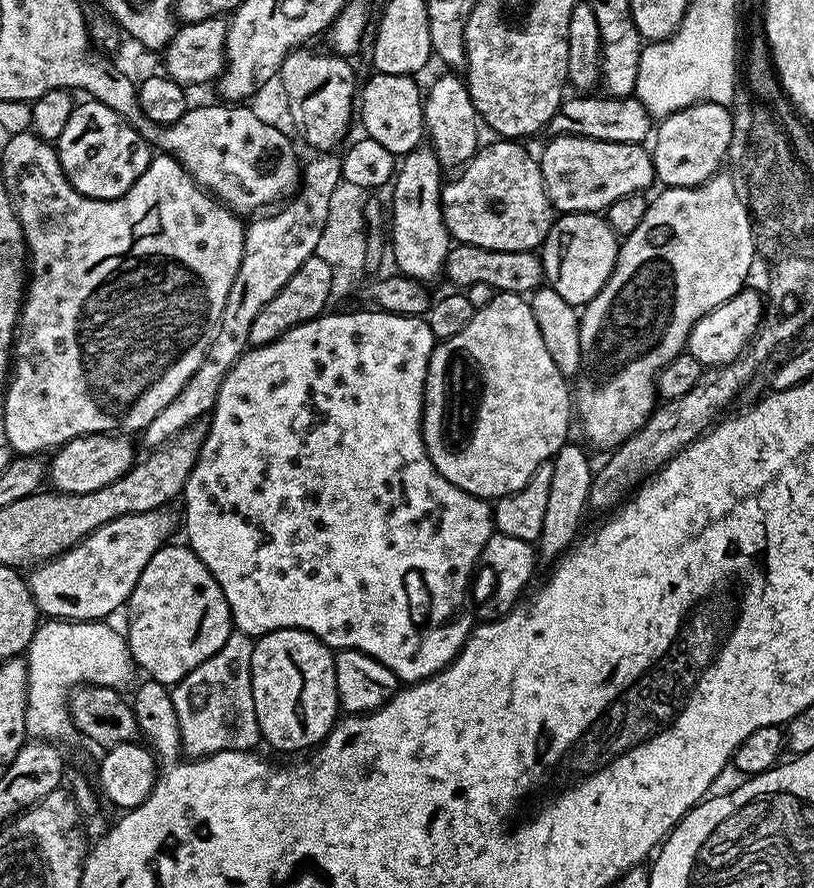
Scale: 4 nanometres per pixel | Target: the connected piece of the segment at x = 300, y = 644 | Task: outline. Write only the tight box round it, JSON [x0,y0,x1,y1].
[252,628,337,752]

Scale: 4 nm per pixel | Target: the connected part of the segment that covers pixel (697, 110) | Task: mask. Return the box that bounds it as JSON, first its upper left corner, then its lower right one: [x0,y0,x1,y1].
[650,102,732,188]

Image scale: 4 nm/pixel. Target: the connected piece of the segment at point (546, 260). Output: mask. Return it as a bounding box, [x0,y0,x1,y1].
[542,212,621,306]

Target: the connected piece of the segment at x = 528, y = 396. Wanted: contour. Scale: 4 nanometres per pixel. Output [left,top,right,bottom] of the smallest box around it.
[424,292,574,502]

